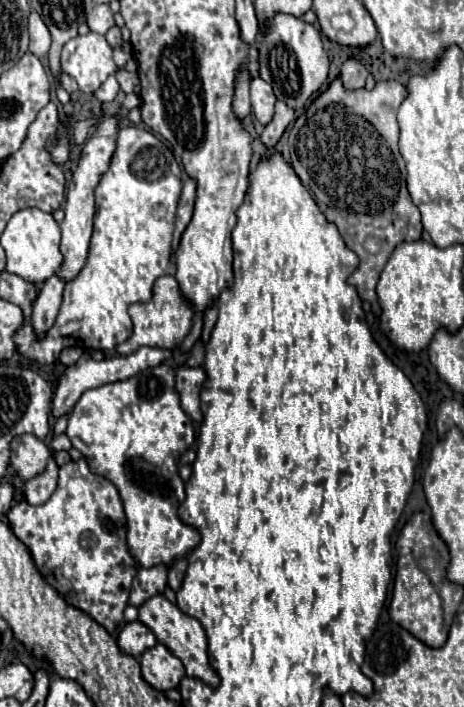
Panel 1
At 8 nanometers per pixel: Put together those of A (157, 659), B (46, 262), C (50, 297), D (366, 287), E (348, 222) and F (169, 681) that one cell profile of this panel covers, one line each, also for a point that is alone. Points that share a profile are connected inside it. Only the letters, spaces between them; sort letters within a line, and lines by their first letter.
A F
B
C
D E

